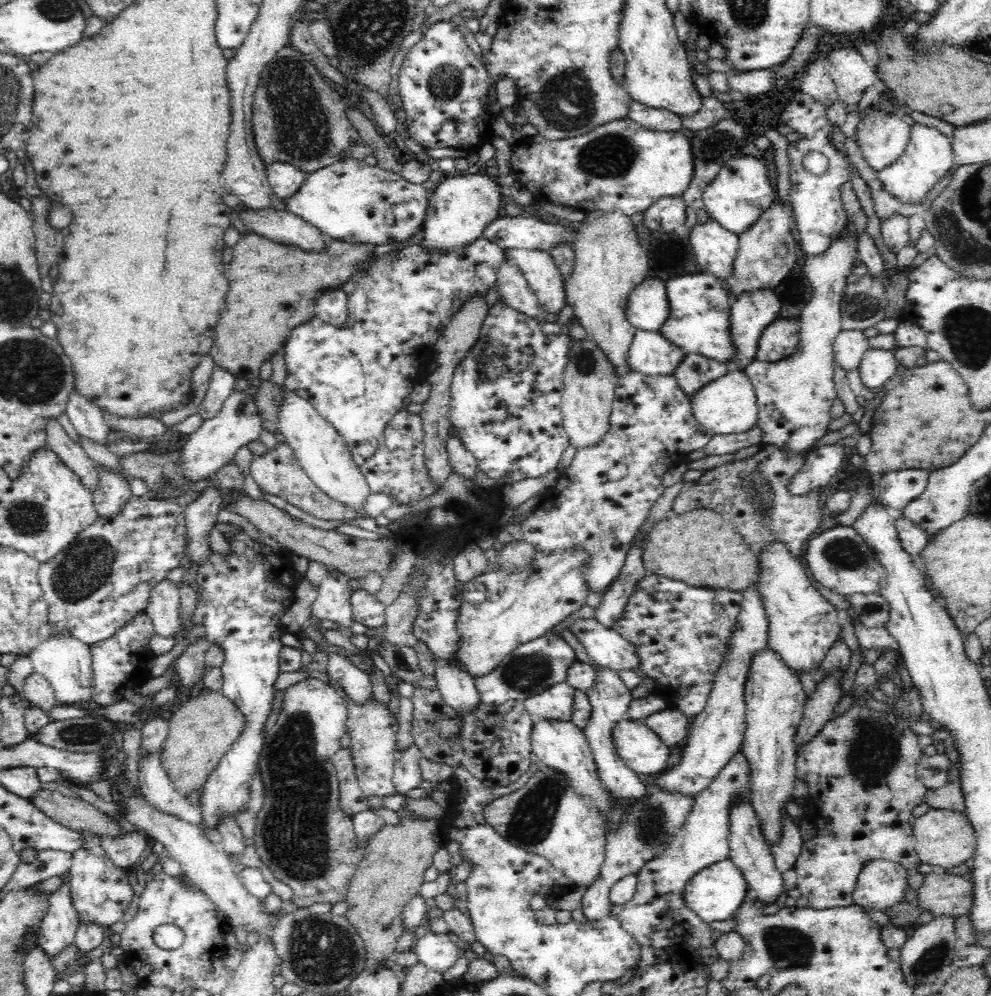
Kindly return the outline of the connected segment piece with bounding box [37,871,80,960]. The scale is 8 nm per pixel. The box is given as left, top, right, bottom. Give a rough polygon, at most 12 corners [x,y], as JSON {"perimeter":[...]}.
{"perimeter":[[70,877],[51,892],[37,945],[51,960],[74,944],[80,917],[70,899]]}

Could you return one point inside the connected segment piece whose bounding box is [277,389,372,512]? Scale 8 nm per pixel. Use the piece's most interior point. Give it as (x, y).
(322, 453)

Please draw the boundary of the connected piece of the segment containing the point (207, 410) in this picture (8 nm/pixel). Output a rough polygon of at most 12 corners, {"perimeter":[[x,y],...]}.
{"perimeter":[[215,366],[198,414],[214,418],[234,392],[237,376]]}

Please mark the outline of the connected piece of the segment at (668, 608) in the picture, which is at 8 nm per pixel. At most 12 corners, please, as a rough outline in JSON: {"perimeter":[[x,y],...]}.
{"perimeter":[[648,574],[613,630],[643,678],[706,706],[744,589]]}

